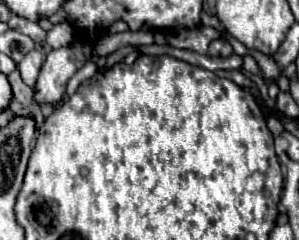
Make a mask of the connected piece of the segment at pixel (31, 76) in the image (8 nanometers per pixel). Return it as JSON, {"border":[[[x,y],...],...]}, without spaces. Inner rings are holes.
{"border":[[[36,49],[30,51],[22,63],[18,64],[18,70],[20,72],[21,78],[24,83],[28,83],[30,87],[34,90],[39,71],[44,63],[44,57],[41,53],[38,53]]]}

